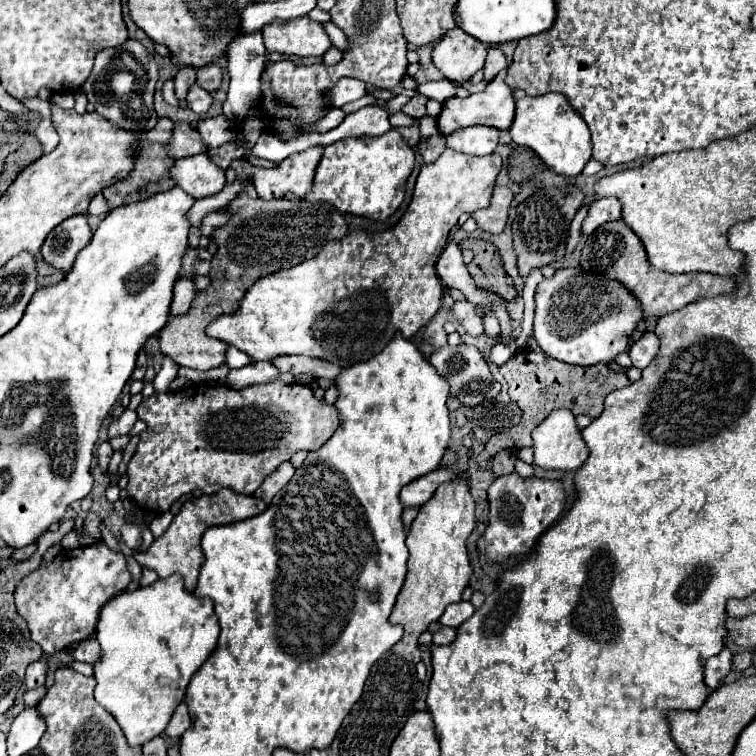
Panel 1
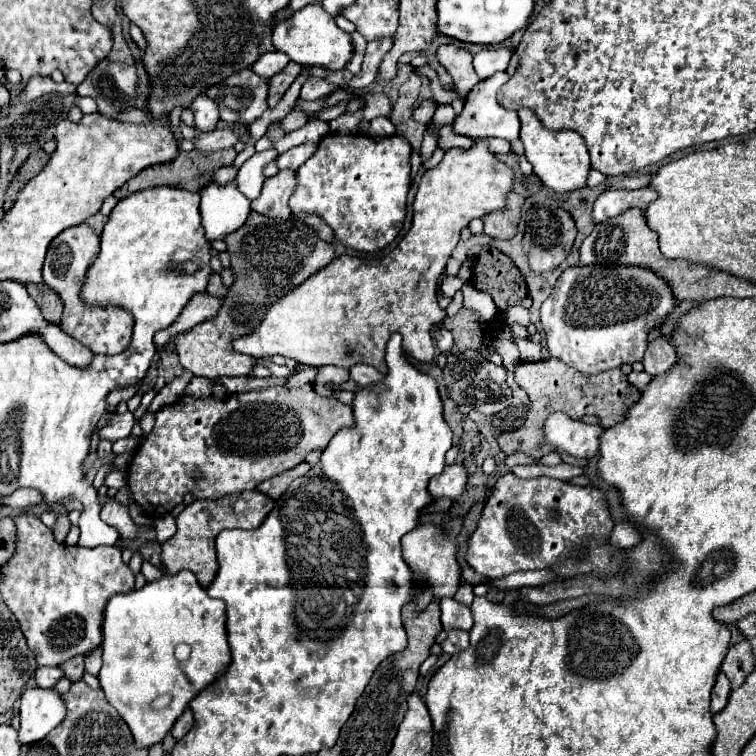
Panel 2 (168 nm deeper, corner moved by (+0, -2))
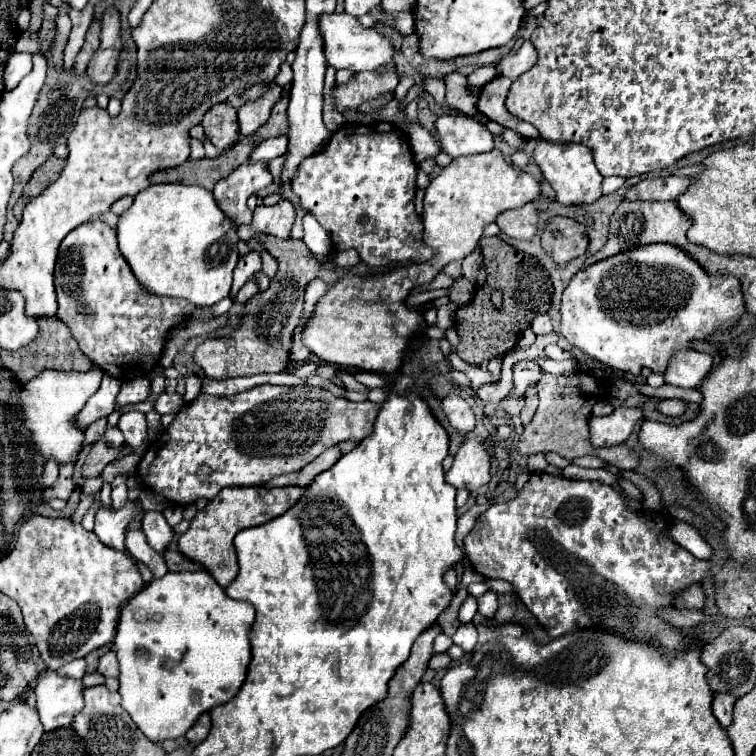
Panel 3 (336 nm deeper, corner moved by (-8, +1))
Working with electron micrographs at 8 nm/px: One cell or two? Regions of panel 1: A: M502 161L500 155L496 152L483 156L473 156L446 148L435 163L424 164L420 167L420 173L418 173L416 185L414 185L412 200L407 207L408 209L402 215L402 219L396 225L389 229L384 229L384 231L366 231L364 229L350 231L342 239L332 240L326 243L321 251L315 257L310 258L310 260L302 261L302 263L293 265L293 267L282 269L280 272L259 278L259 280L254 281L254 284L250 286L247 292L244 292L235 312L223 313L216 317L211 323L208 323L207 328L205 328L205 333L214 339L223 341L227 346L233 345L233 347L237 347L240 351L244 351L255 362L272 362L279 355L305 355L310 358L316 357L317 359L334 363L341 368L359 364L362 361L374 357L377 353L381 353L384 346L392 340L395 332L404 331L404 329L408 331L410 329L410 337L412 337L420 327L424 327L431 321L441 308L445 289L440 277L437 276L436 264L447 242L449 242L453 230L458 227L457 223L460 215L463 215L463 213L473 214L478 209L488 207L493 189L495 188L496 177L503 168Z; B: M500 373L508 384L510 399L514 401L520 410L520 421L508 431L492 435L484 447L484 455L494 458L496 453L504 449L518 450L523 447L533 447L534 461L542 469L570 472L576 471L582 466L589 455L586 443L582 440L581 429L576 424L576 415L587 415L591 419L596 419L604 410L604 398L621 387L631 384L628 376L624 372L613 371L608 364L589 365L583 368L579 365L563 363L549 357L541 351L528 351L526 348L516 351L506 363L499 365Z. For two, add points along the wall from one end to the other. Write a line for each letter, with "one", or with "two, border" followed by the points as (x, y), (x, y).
A: one
B: two, border (575, 415), (567, 408), (555, 408), (531, 431), (530, 439), (532, 446)

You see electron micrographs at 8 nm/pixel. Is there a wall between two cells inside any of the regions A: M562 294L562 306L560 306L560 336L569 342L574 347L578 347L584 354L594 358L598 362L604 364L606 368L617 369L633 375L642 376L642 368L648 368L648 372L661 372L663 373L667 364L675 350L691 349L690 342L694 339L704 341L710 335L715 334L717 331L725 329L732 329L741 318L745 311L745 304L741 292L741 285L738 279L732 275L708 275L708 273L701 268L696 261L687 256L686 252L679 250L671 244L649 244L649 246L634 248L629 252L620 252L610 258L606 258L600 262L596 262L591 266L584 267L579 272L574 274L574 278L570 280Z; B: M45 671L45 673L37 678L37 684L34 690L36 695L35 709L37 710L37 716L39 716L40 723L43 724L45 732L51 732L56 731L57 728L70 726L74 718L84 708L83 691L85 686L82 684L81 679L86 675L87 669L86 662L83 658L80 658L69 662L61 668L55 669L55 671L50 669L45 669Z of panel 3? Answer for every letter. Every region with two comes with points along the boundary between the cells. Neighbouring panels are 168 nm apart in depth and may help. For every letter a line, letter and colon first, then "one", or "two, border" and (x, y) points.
A: one
B: two, border (55, 670), (62, 677), (80, 680)

